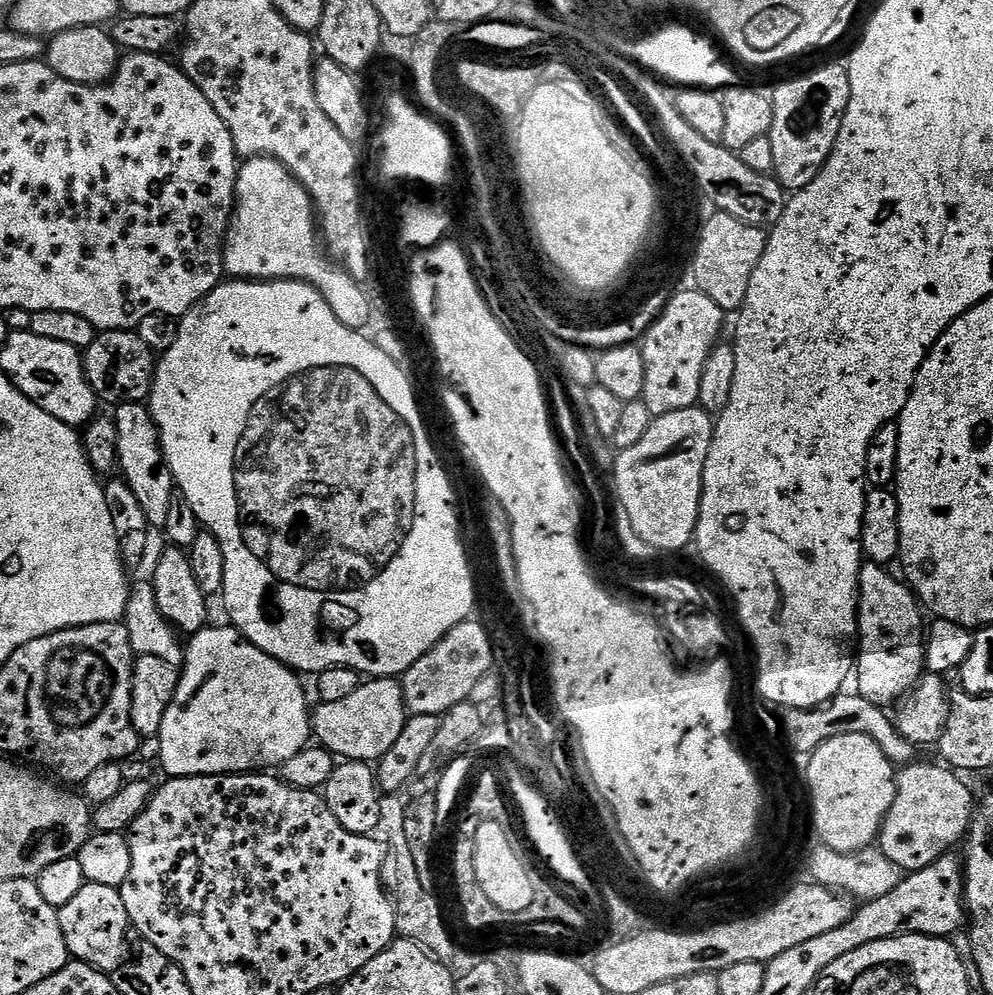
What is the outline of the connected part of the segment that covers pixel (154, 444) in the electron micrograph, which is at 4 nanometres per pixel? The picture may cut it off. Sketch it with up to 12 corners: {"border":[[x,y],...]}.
{"border":[[143,403],[115,409],[119,471],[153,529],[178,489]]}

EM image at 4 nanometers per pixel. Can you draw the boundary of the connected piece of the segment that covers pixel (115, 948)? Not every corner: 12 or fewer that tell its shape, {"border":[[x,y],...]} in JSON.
{"border":[[85,882],[58,911],[69,957],[129,963],[119,888]]}

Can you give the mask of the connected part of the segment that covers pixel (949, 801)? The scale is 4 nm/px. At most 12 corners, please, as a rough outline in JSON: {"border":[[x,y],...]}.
{"border":[[913,762],[878,848],[920,872],[972,827],[972,792],[953,769]]}

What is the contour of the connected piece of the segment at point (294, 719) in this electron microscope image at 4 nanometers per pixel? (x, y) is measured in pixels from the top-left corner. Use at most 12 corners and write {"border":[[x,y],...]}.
{"border":[[234,626],[191,637],[160,727],[172,778],[279,769],[301,677]]}

